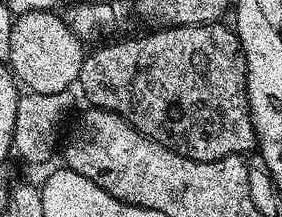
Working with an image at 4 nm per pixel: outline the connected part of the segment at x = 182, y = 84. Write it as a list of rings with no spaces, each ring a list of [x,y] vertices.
[[[222,23],[215,25],[178,25],[161,27],[158,33],[150,37],[141,37],[138,41],[121,41],[118,45],[105,45],[84,58],[79,78],[79,88],[85,92],[90,106],[118,113],[124,121],[129,121],[143,135],[163,143],[171,151],[183,155],[192,161],[218,161],[231,155],[249,155],[258,148],[257,132],[253,130],[253,119],[249,115],[249,92],[245,90],[245,52],[241,50],[241,41],[236,32]]]

